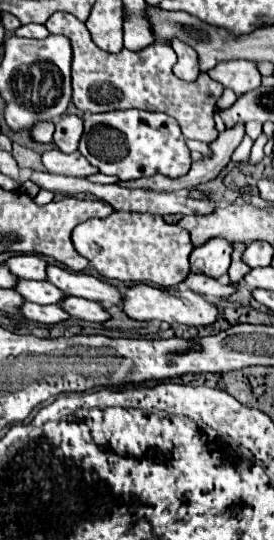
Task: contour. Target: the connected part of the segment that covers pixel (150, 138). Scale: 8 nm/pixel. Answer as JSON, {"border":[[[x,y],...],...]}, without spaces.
{"border":[[[113,110],[113,112],[101,112],[101,114],[87,114],[85,116],[85,132],[79,142],[79,152],[99,172],[109,174],[109,176],[117,176],[119,180],[135,180],[135,178],[143,178],[143,176],[155,176],[155,174],[179,178],[179,176],[185,176],[191,166],[189,148],[185,144],[185,138],[181,136],[177,122],[161,112]]]}

